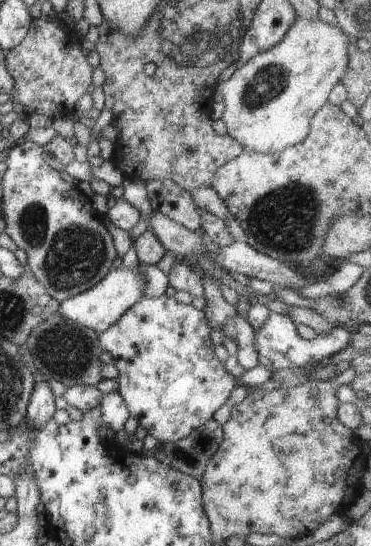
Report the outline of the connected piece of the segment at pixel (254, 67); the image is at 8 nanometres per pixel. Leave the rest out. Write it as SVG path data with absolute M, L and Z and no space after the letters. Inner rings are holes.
M318 17L297 18L275 47L248 60L226 82L217 86L215 92L222 95L224 101L225 110L221 121L227 126L227 134L245 149L262 154L279 153L299 145L310 132L311 118L327 103L332 88L341 82L349 63L349 46L347 34L340 28Z

